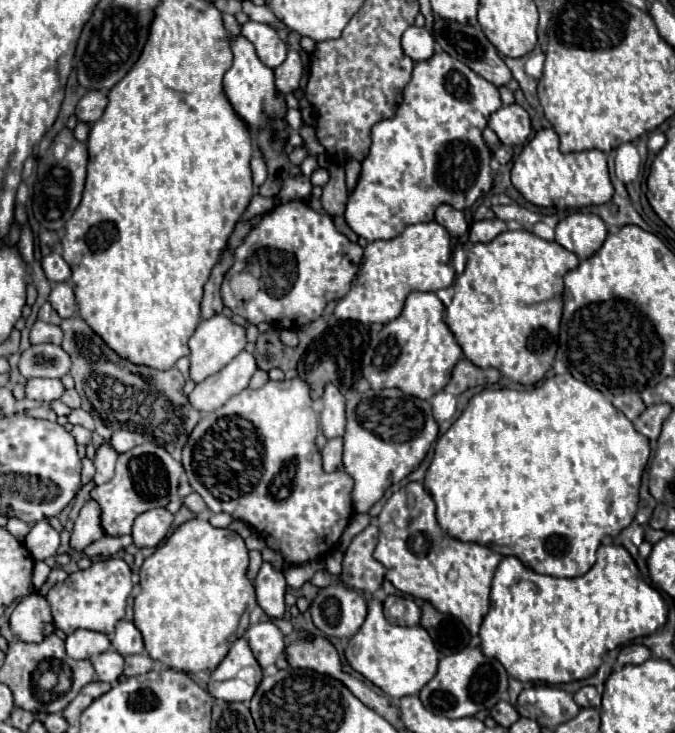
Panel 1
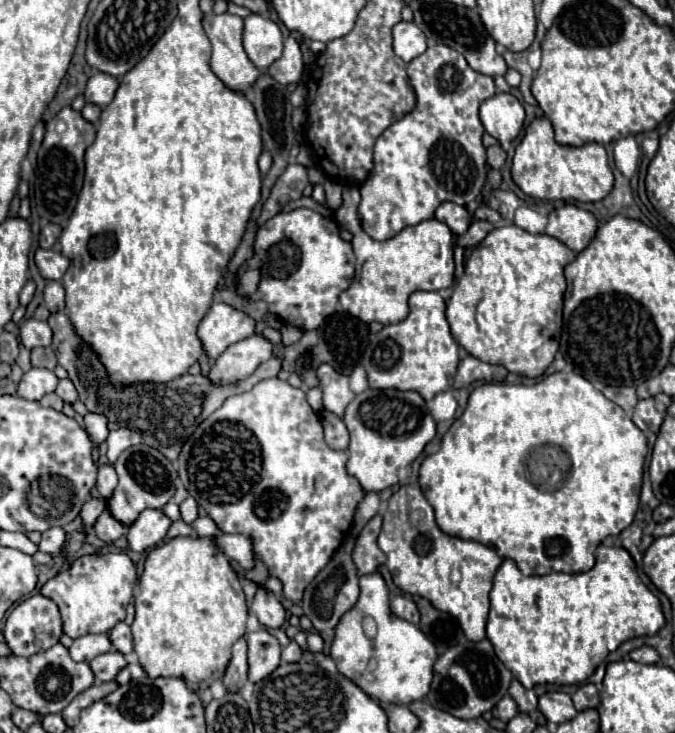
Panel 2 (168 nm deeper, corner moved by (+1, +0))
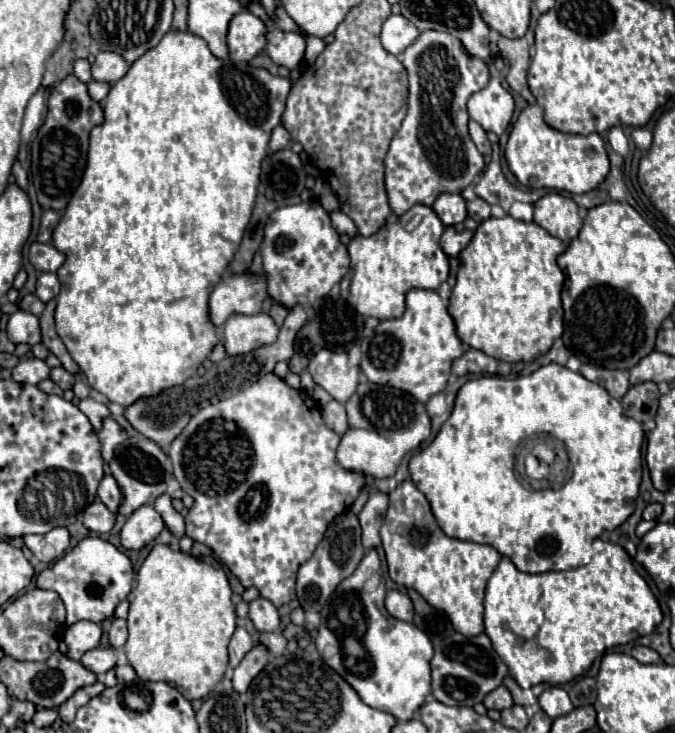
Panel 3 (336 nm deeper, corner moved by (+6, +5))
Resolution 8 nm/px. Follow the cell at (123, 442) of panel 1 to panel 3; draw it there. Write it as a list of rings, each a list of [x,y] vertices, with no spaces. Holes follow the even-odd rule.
[[[105,417],[103,419],[103,427],[99,431],[99,439],[101,439],[101,445],[103,445],[103,459],[109,461],[113,457],[113,449],[123,443],[127,439],[127,431],[111,417]]]

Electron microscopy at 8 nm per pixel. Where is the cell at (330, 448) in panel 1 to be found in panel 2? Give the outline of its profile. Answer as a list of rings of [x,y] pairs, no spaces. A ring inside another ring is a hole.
[[[322,412],[322,424],[326,434],[326,444],[332,450],[346,450],[348,448],[348,430],[338,416],[330,416],[330,412]]]

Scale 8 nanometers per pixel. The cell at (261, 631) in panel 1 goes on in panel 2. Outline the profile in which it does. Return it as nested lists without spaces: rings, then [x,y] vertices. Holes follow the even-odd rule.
[[[258,630],[258,632],[248,632],[246,634],[248,642],[248,664],[250,664],[250,682],[258,682],[266,678],[274,668],[280,664],[280,642],[268,632],[268,630]]]

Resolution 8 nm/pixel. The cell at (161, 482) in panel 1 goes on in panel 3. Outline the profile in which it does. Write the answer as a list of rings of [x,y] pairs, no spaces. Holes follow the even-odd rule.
[[[141,435],[129,437],[115,447],[115,455],[109,461],[109,469],[121,487],[123,501],[119,513],[125,517],[129,517],[141,505],[153,505],[153,501],[167,491],[167,485],[173,479],[173,467],[169,463],[169,455],[157,443]]]

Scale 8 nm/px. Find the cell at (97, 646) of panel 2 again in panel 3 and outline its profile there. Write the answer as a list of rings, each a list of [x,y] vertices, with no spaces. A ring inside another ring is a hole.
[[[79,621],[65,631],[65,643],[69,647],[67,657],[79,661],[83,653],[95,649],[101,639],[101,625],[93,621]]]

